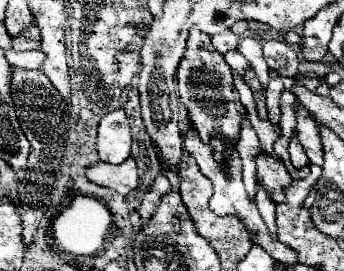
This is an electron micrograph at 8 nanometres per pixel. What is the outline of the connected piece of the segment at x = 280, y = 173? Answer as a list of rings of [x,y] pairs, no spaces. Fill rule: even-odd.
[[[259,155],[257,157],[257,181],[265,181],[267,193],[274,203],[281,203],[285,200],[283,189],[293,183],[289,171],[285,165],[271,155]]]

